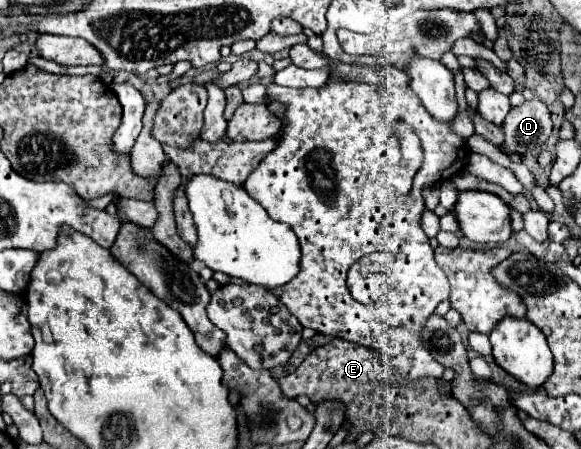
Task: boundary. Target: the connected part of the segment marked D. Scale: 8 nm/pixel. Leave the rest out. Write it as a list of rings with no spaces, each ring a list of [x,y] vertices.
[[[537,98],[527,100],[521,106],[511,108],[511,112],[507,114],[503,126],[505,132],[503,150],[511,150],[519,154],[535,152],[545,144],[551,130],[553,130],[553,122],[549,108]]]

